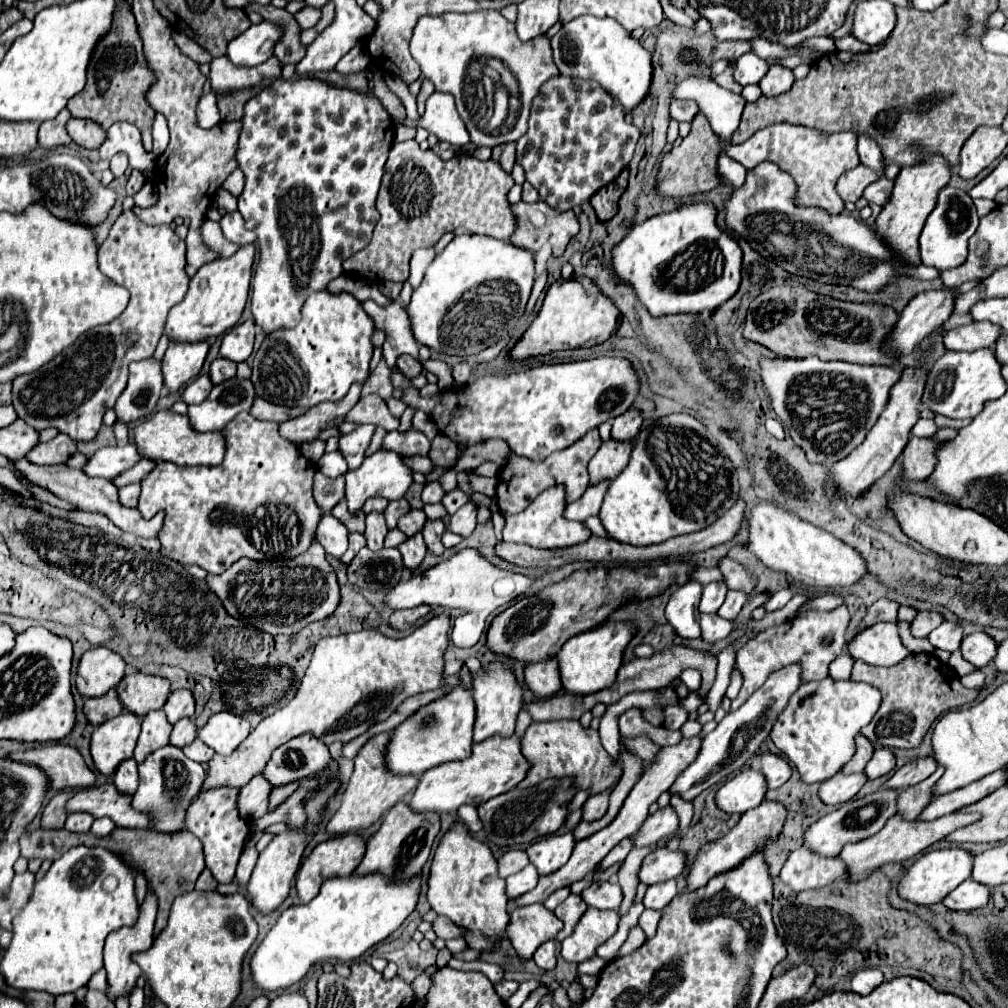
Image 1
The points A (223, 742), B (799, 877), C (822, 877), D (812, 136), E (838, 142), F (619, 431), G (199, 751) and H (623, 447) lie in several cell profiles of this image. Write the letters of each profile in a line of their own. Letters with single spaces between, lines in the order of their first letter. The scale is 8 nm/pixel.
A
B C
D E
F
G
H

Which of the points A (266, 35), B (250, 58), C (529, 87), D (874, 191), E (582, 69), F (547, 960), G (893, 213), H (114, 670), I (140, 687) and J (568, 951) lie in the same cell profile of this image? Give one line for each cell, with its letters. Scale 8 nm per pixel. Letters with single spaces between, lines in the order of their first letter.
A B
C
D
E
F
G
H
I
J

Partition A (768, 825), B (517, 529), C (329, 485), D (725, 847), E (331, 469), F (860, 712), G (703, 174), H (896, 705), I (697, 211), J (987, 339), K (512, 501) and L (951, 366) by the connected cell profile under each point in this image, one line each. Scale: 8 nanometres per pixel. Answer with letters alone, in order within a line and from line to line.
A D
B
C
E
F
G
H
I
J
K
L

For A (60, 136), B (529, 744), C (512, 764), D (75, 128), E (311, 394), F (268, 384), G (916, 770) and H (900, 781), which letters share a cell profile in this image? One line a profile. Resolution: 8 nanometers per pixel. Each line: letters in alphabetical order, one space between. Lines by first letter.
A
B
C
D
E F
G H

